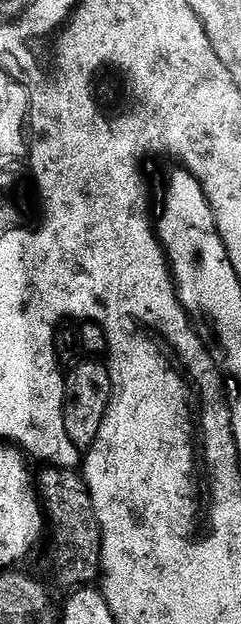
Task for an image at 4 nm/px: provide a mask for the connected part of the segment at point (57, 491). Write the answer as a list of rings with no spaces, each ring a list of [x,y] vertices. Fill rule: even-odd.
[[[55,467],[45,468],[45,473],[38,477],[38,492],[42,498],[42,504],[46,510],[46,525],[50,530],[50,541],[52,537],[52,561],[54,564],[60,568],[60,573],[65,577],[66,580],[72,584],[72,587],[84,587],[89,583],[95,582],[92,581],[101,576],[102,570],[100,567],[100,556],[102,555],[102,543],[104,542],[104,536],[102,535],[102,531],[100,530],[100,524],[98,523],[98,515],[96,514],[96,508],[94,507],[94,503],[92,502],[92,496],[90,495],[90,491],[88,490],[88,485],[84,482],[83,476],[79,472],[69,471],[66,469],[57,469]]]

